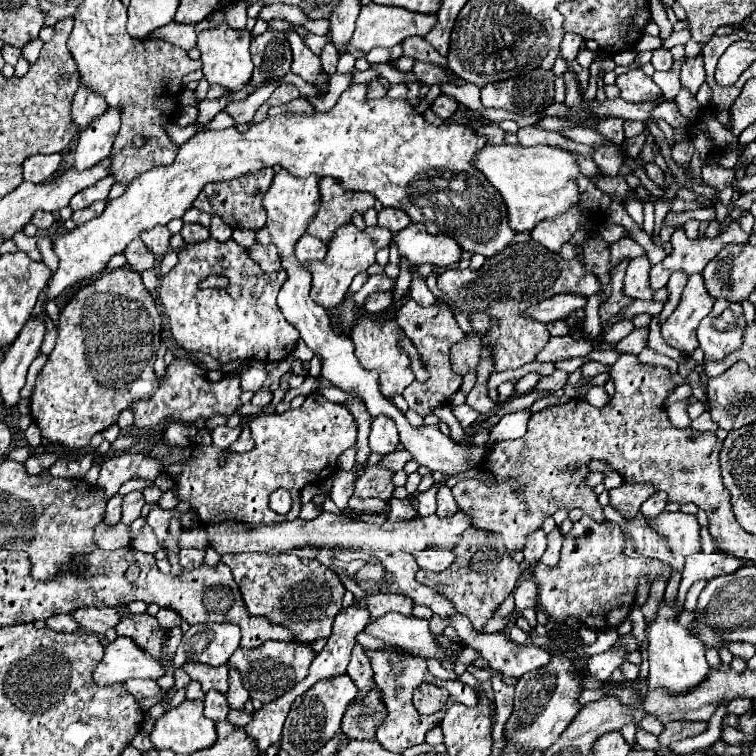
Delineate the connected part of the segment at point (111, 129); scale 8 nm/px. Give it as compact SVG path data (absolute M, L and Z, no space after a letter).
M107 108L85 132L79 134L79 144L75 150L75 168L87 170L109 156L113 140L121 128L121 108Z

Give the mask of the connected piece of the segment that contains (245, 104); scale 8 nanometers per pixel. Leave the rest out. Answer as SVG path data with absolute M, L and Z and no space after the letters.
M269 84L263 88L257 88L251 96L247 96L245 100L239 102L229 102L225 112L227 112L235 120L236 124L249 124L253 120L253 114L257 112L257 108L271 96L271 92L277 88L277 84Z

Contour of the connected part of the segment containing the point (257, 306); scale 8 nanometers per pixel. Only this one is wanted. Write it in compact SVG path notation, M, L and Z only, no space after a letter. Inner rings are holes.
M209 238L179 250L177 266L161 278L159 298L169 316L171 334L181 348L205 352L221 364L231 360L279 362L293 354L299 340L297 328L277 308L277 292L285 280L283 270L273 274L261 272L249 258L247 248L235 240L217 242ZM209 274L225 276L229 280L227 288L199 290L199 282Z

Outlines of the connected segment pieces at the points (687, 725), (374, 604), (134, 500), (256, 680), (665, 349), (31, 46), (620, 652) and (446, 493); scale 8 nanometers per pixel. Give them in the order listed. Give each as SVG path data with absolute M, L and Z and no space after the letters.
M669 722L669 724L663 724L663 732L659 734L659 742L663 746L669 746L671 742L697 736L705 730L707 730L705 722Z
M371 594L371 596L361 598L361 602L357 602L357 604L365 606L369 610L371 622L385 616L387 612L411 616L411 608L413 608L413 600L409 600L407 596L401 596L401 594Z
M129 492L127 496L123 496L123 524L131 524L133 520L137 520L141 516L141 508L143 508L143 494L141 492Z
M269 640L253 650L237 648L227 664L237 668L245 688L249 690L249 696L253 700L267 704L267 702L273 702L275 698L283 696L289 688L293 688L295 682L303 680L307 676L307 670L309 670L309 664L313 658L315 658L315 652L309 644L291 644L291 642Z
M659 314L653 318L653 323L651 323L651 329L648 337L648 346L655 350L657 353L666 355L672 359L674 359L677 363L684 360L684 356L674 348L671 348L667 343L663 340L663 337L660 332L659 322Z
M37 38L37 40L31 40L31 42L27 42L27 44L21 48L21 52L23 52L23 56L25 56L25 60L27 60L29 64L35 64L35 62L37 62L41 46L43 46L43 42Z
M611 648L609 652L591 656L587 660L587 672L597 678L597 680L609 680L611 672L617 670L627 658L627 650L625 648Z
M443 484L439 488L439 492L437 492L437 512L435 514L441 516L441 518L447 518L447 516L453 516L457 510L459 508L457 508L457 502L453 500L451 490Z

